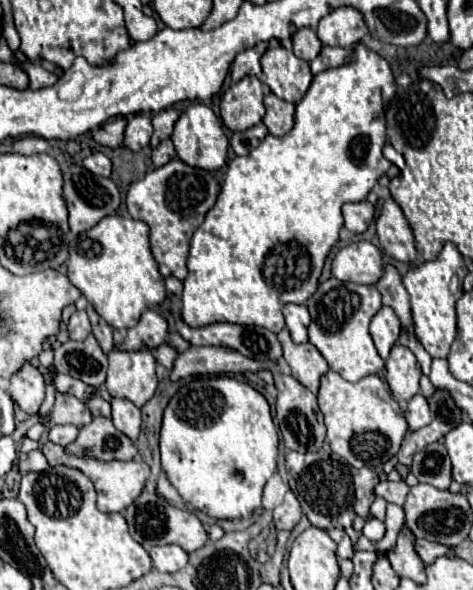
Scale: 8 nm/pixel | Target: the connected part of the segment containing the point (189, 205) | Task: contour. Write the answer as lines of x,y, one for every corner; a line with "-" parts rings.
170,160
166,166
150,170
142,180
130,186
126,194
126,208
134,220
142,220
150,226
152,254
164,278
186,278
186,254
190,248
190,238
194,230
204,222
208,210
214,206
218,192
220,184
212,172
190,168
182,160

